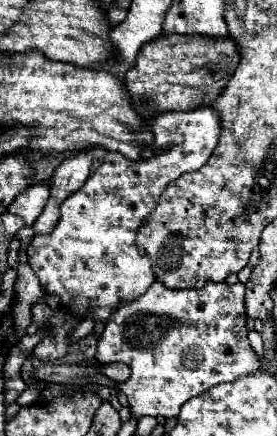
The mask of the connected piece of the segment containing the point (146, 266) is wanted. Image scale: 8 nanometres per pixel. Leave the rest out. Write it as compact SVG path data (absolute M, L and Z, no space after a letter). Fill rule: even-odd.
M212 105L192 111L166 111L150 119L154 139L148 145L152 157L130 161L122 153L108 151L88 181L60 205L60 221L52 233L34 235L26 257L38 275L42 289L60 297L66 313L80 319L94 319L106 325L108 317L126 303L142 297L156 281L150 259L136 249L136 229L156 207L158 197L172 179L196 171L208 161L222 131L220 113Z

